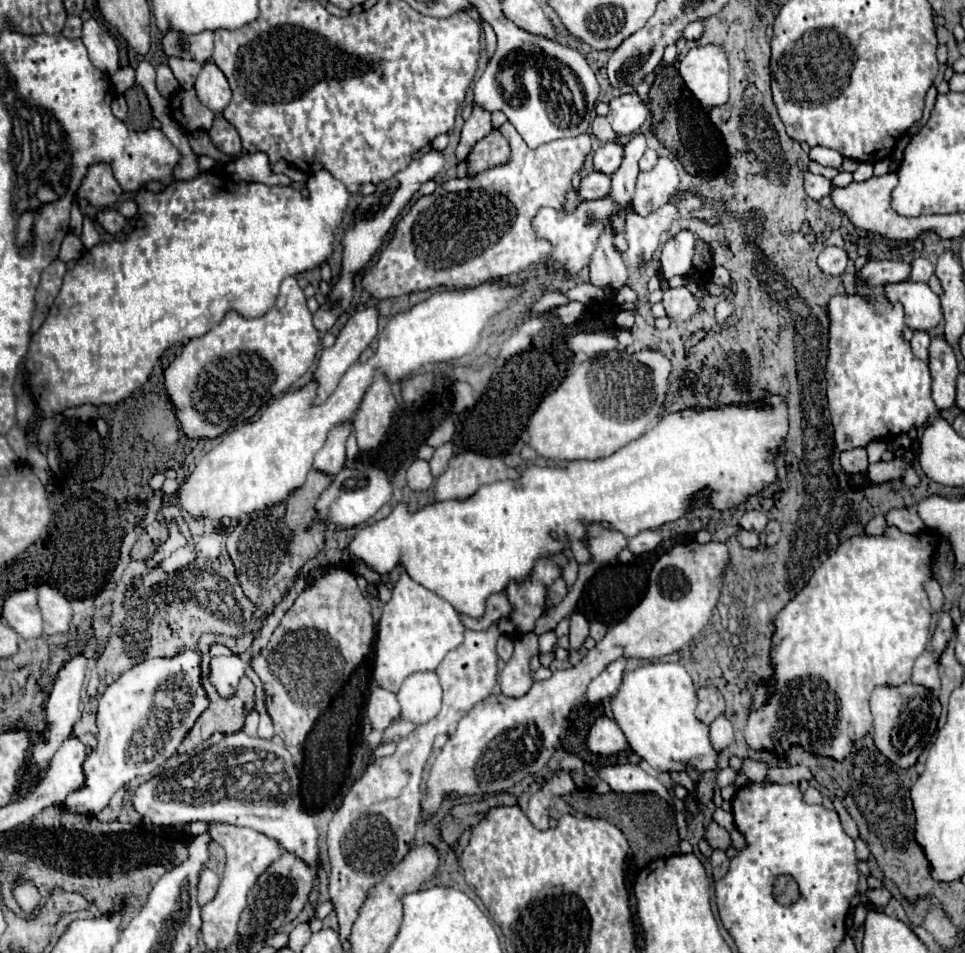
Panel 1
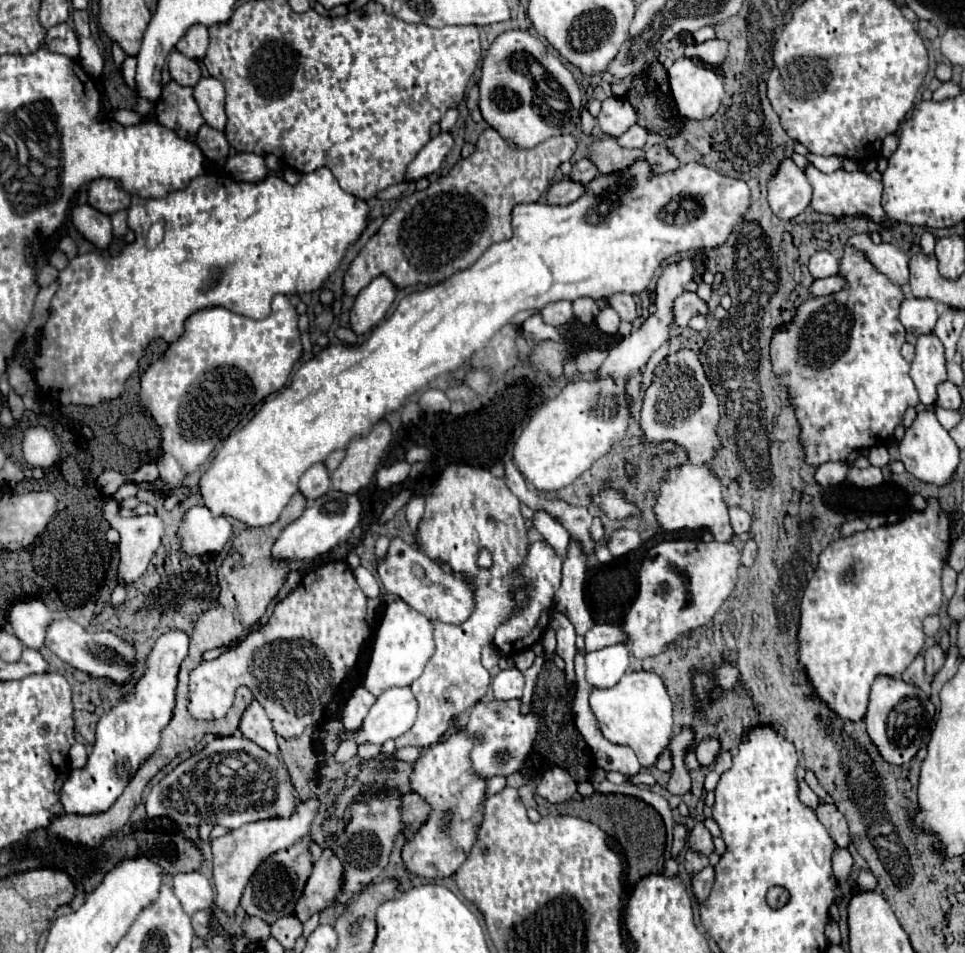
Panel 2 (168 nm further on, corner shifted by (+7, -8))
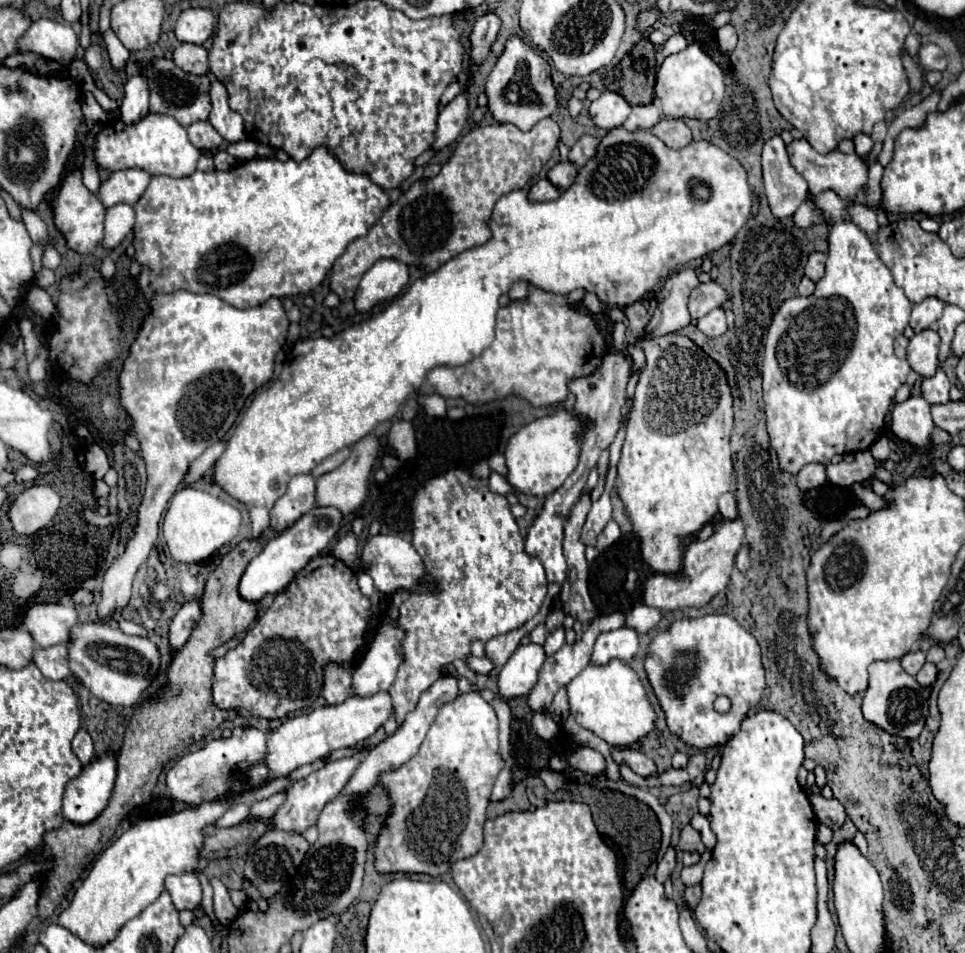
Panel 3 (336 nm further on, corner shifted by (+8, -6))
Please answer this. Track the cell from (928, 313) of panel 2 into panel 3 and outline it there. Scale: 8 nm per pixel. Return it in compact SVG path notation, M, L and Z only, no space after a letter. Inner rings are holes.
M926 297L924 301L916 303L910 315L910 327L914 329L914 333L920 333L928 329L932 323L936 323L942 315L942 309L944 309L944 303L936 297Z

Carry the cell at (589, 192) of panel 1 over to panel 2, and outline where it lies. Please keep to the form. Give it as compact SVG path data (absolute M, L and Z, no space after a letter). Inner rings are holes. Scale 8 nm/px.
M563 179L557 181L549 187L547 191L547 203L549 205L569 205L573 201L577 201L583 195L585 187L579 183L573 183L571 179Z

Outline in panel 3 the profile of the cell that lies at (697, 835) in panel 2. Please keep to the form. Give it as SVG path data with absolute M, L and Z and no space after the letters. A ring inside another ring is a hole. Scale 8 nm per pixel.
M686 825L680 833L680 849L684 851L698 851L698 853L704 853L706 847L700 839L700 833L696 829L692 829L690 825Z

